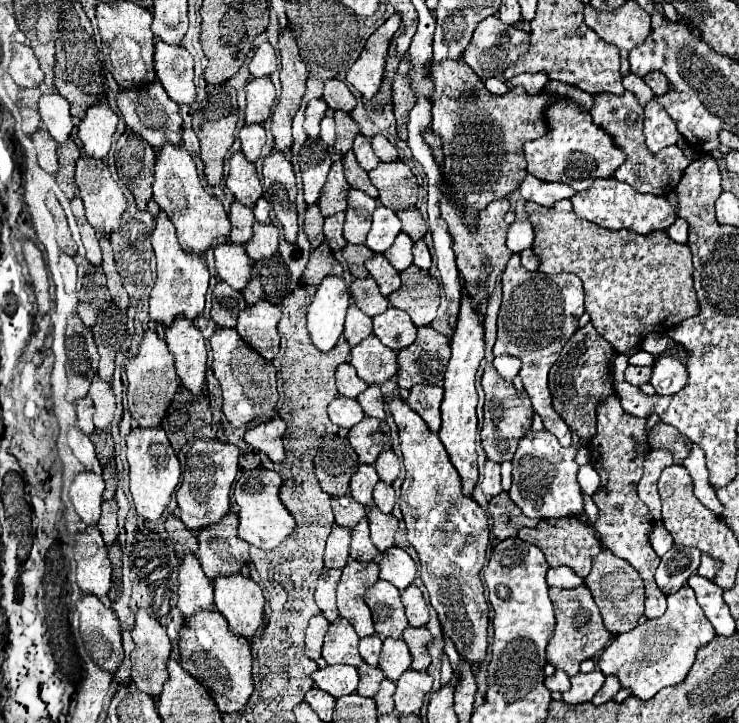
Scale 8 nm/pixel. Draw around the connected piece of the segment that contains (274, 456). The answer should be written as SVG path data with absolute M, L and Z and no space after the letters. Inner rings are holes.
M274 418L266 424L260 424L256 428L250 428L244 434L244 440L254 446L256 450L264 452L272 462L284 462L286 450L284 450L284 430L286 424L282 418Z

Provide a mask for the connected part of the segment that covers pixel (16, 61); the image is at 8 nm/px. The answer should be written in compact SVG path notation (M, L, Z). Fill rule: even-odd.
M14 44L10 76L20 88L34 88L44 82L44 72L40 70L40 62L30 46Z

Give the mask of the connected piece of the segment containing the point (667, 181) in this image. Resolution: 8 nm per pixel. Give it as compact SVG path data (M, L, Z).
M610 92L608 94L594 94L590 114L592 114L594 122L598 122L598 126L602 126L604 130L610 130L610 134L614 134L614 140L622 146L622 150L626 150L628 158L616 170L614 178L630 184L636 190L644 182L648 182L648 194L654 194L654 196L666 196L678 186L682 172L686 170L690 160L682 154L682 150L678 146L664 148L658 154L652 154L648 150L646 140L644 140L644 132L642 132L644 130L644 110L638 106L638 100L634 98L634 94L630 94L630 92L624 92L622 96L616 96Z

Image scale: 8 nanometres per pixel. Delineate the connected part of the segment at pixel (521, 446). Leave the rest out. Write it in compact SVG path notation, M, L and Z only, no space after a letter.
M526 428L526 434L520 438L516 454L512 458L512 488L510 488L510 498L522 508L522 512L528 518L562 518L562 516L578 516L584 512L584 498L582 498L582 488L578 484L576 472L578 472L578 464L574 462L574 454L576 450L572 446L562 448L556 440L554 434L550 434L548 430L532 430Z

